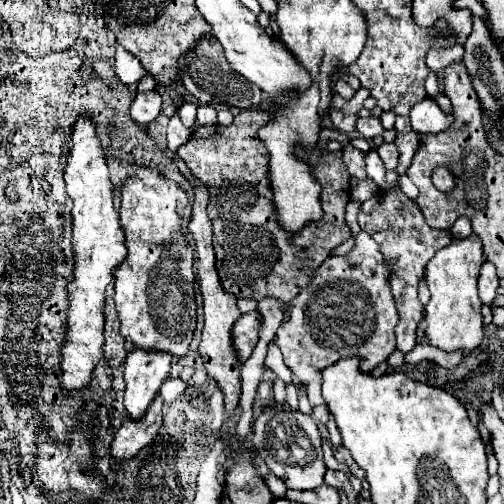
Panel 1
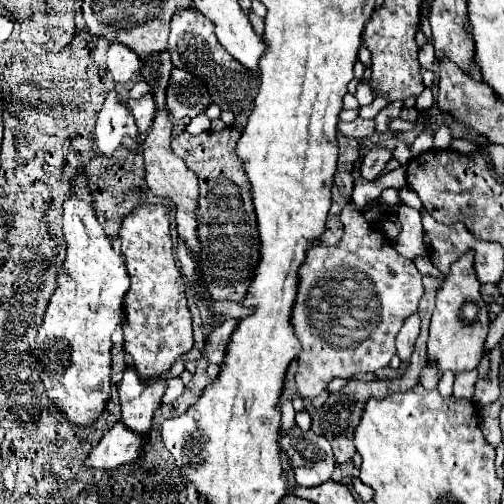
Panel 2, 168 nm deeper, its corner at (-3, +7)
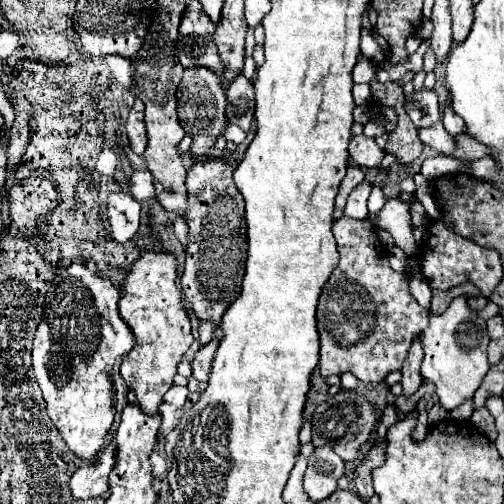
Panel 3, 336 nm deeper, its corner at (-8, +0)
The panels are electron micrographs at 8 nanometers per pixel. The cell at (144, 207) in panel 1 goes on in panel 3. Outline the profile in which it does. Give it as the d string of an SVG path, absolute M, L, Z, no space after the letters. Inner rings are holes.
M142 252L140 260L126 272L120 294L120 316L132 328L136 344L120 366L120 376L136 394L138 406L148 416L158 414L162 396L170 390L176 376L176 364L194 342L190 320L182 304L182 292L176 286L176 258L162 252Z

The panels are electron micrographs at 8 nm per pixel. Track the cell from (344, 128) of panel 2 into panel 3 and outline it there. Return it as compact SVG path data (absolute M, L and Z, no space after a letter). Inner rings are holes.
M352 136L350 140L350 158L354 164L362 166L364 170L368 168L378 168L378 164L382 162L384 158L384 150L380 150L376 146L376 142L372 138L366 138L366 136Z

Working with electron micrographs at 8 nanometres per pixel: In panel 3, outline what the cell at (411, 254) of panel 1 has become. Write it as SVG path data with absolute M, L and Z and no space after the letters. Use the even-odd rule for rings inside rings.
M414 340L410 352L408 352L408 358L404 360L404 366L402 366L402 396L412 396L420 384L422 384L422 376L420 376L420 364L422 364L422 348L420 348L420 342Z

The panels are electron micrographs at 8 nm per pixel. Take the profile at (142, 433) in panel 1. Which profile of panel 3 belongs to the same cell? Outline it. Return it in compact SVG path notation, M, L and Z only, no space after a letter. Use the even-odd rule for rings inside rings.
M108 444L104 452L98 456L96 464L84 464L80 466L68 486L70 494L76 500L88 500L88 498L106 498L108 496L108 474L114 468L114 452L116 444Z

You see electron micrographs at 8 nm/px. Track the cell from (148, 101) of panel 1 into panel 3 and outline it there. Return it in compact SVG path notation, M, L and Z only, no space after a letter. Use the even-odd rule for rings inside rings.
M130 112L128 122L126 122L126 132L130 140L130 148L134 154L144 154L148 138L146 138L146 126L144 126L144 114L142 112Z

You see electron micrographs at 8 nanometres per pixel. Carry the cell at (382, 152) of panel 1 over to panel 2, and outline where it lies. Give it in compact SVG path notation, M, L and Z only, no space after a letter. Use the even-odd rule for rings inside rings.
M377 145L377 147L369 149L365 153L365 159L363 159L363 165L361 165L361 175L365 179L373 181L373 177L377 177L385 169L385 165L391 157L393 157L393 151L389 147L379 147Z

